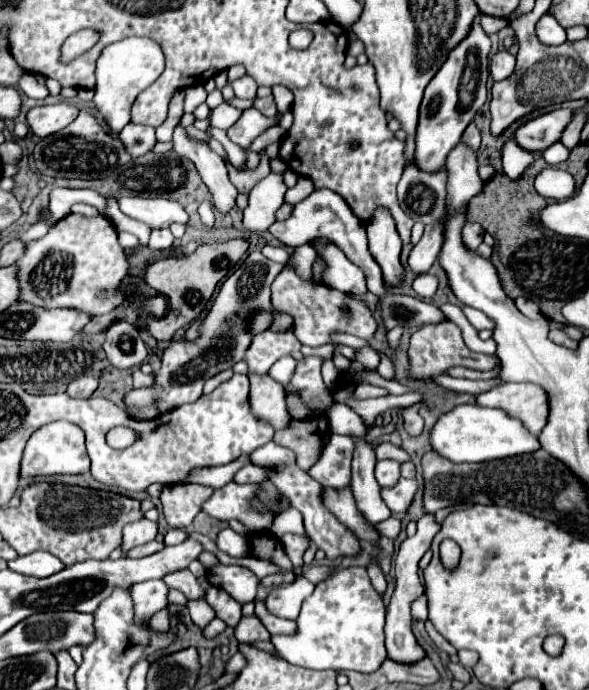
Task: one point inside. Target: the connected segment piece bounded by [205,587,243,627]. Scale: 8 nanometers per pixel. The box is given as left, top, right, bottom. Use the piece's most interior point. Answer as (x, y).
(229, 610)

